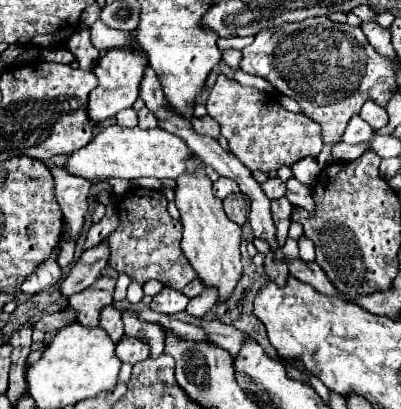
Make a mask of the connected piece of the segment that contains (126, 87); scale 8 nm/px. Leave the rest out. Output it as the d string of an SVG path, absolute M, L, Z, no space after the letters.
M118 48L106 50L106 56L100 58L98 66L94 68L98 86L90 92L90 100L88 100L88 116L92 118L92 122L96 122L96 124L104 122L110 116L116 116L120 110L132 108L132 104L138 98L138 86L144 76L146 64L148 64L146 56L142 56L138 52L126 52L126 50L118 50Z

